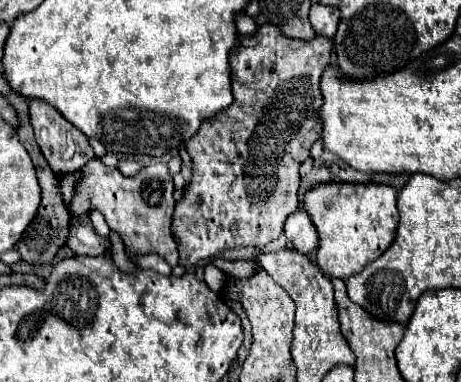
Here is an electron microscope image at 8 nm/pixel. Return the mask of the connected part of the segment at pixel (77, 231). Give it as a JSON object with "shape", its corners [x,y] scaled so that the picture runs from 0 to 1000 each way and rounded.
{"shape":[[[158,571],[145,644],[167,670],[219,670],[236,649],[236,628],[206,613],[193,571],[184,571],[184,576]]]}

